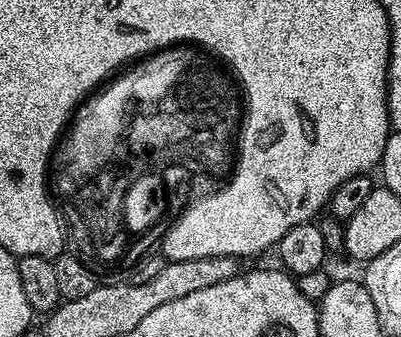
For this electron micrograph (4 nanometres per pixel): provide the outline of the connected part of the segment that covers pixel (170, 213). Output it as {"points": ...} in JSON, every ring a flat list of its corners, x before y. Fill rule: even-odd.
{"points":[[178,42,168,48,160,49,138,59,132,67,125,70,130,70,130,72,122,71,116,78,110,79,104,87,94,91,78,107,72,117,71,127,64,133,63,142,58,143,51,157,51,184,56,195,57,192,61,195,59,204,63,209,64,219,67,221,71,232,71,227,73,227,73,232,77,235,78,249,76,248,76,251,86,264,100,270,102,273,104,273,103,271,117,272,117,274,124,273,125,269,130,268,139,255,137,236,149,236,152,232,157,231,157,233,160,233,168,228,189,207,192,201,201,200,204,196,210,196,226,183,227,177,235,164,235,141,238,139,243,119,243,96,235,83,234,77,228,71,225,71,226,73,220,72,216,66,218,67,204,51,198,50,188,43]]}

